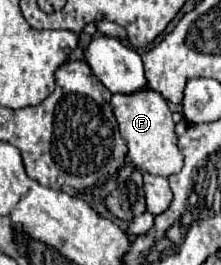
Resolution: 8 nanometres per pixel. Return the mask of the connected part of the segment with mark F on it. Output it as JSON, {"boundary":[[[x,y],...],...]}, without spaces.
{"boundary":[[[144,87],[142,91],[134,91],[130,95],[114,93],[110,107],[116,115],[120,135],[128,145],[128,157],[138,171],[168,177],[182,169],[182,153],[176,147],[172,111],[168,109],[166,99],[158,91]]]}

